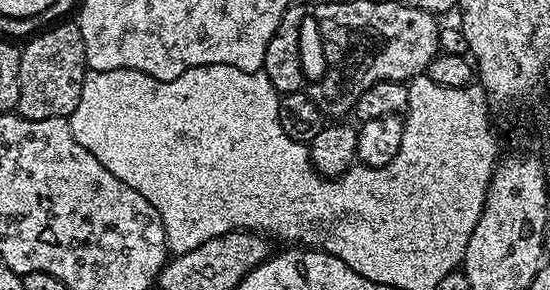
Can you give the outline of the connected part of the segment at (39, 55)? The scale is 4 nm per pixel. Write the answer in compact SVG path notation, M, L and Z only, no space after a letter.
M62 20L32 35L20 51L16 113L27 120L68 119L75 112L75 104L79 104L87 73L81 29L76 21Z

